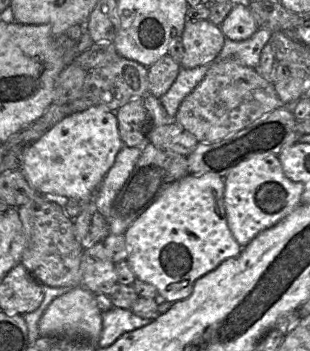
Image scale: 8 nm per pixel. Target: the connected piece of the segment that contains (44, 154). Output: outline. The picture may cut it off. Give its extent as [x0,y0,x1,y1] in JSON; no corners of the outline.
[21,107,123,249]

